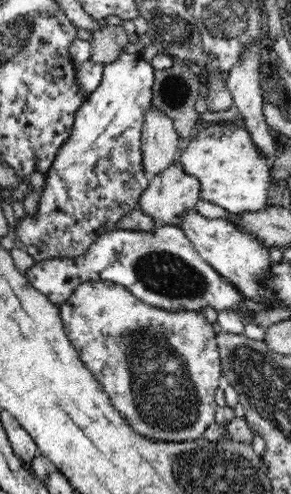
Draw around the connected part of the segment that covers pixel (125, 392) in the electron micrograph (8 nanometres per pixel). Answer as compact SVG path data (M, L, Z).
M88 281L77 286L72 294L59 306L59 313L63 320L64 330L73 348L78 351L80 359L94 377L104 388L114 408L120 412L120 415L130 424L130 427L136 433L144 437L152 438L154 441L193 441L203 436L204 431L210 424L215 422L215 414L218 408L214 401L214 395L219 387L223 387L221 368L221 359L219 358L219 349L217 348L217 334L208 322L204 313L201 311L170 311L146 304L144 301L136 298L125 286L110 281Z

